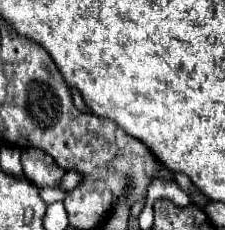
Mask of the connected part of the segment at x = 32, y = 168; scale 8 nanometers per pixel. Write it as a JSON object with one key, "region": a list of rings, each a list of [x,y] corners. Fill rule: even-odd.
{"region":[[[38,149],[22,151],[22,169],[26,177],[38,187],[58,187],[66,175],[62,167],[54,165],[54,159],[50,159],[50,155]]]}

